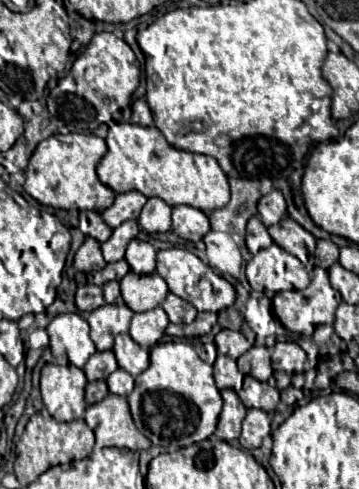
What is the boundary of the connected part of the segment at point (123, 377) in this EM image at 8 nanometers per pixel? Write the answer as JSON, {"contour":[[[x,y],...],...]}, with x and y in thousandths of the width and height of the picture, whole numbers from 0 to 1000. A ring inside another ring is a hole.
{"contour":[[[329,753],[323,761],[312,761],[312,765],[301,769],[295,785],[301,785],[301,798],[306,798],[312,806],[357,810],[357,806],[368,802],[368,793],[373,793],[373,773],[368,773],[357,761],[345,761],[340,753]]]}

